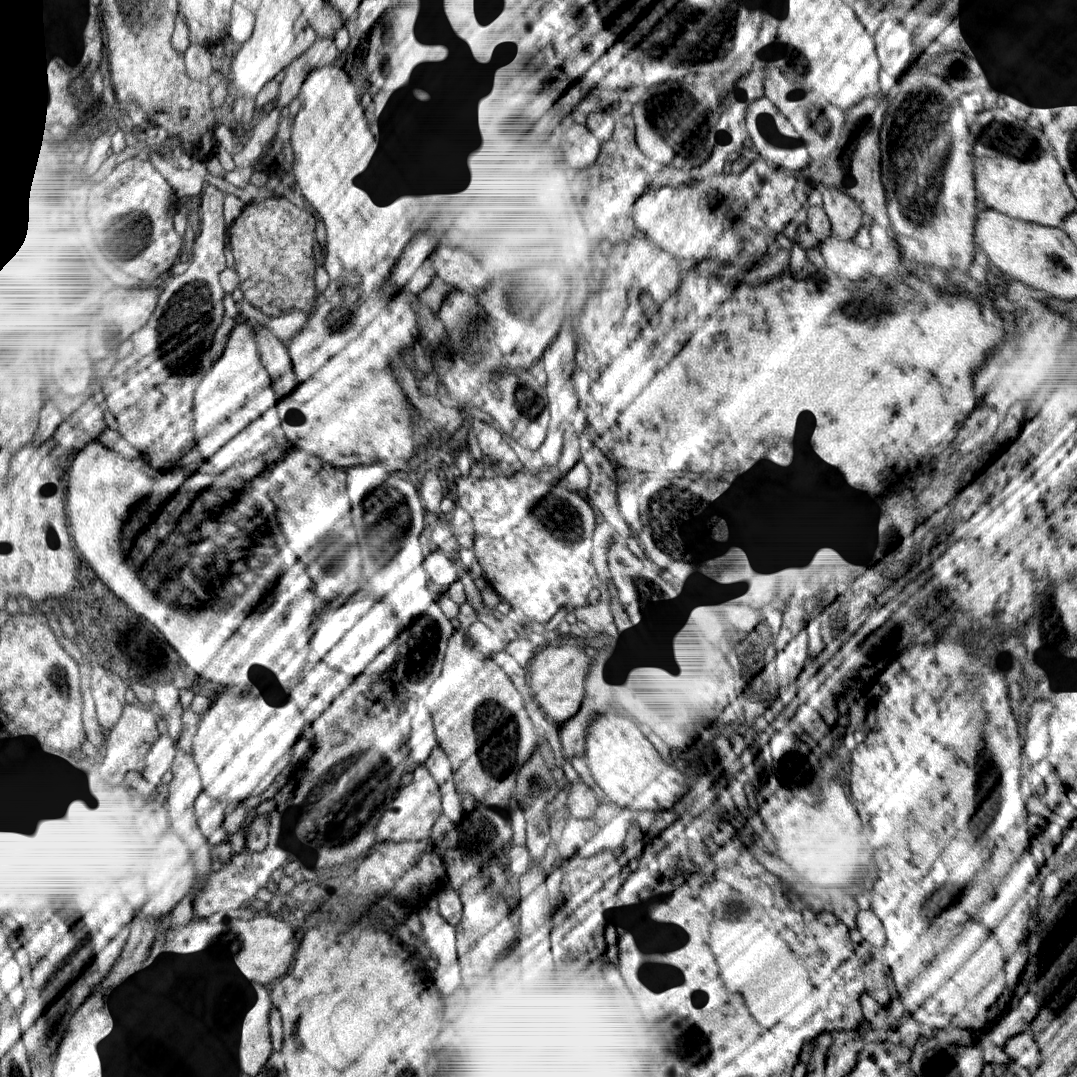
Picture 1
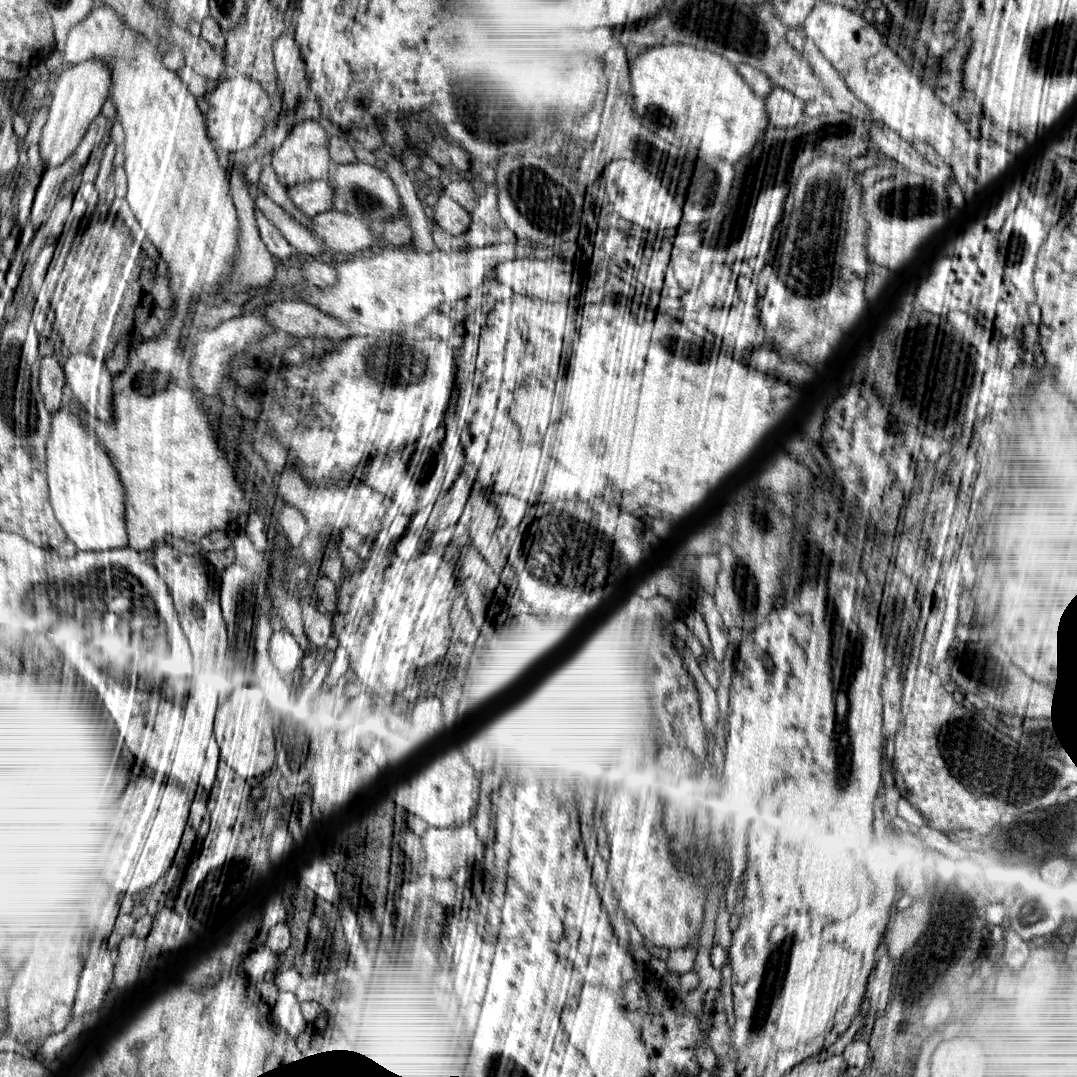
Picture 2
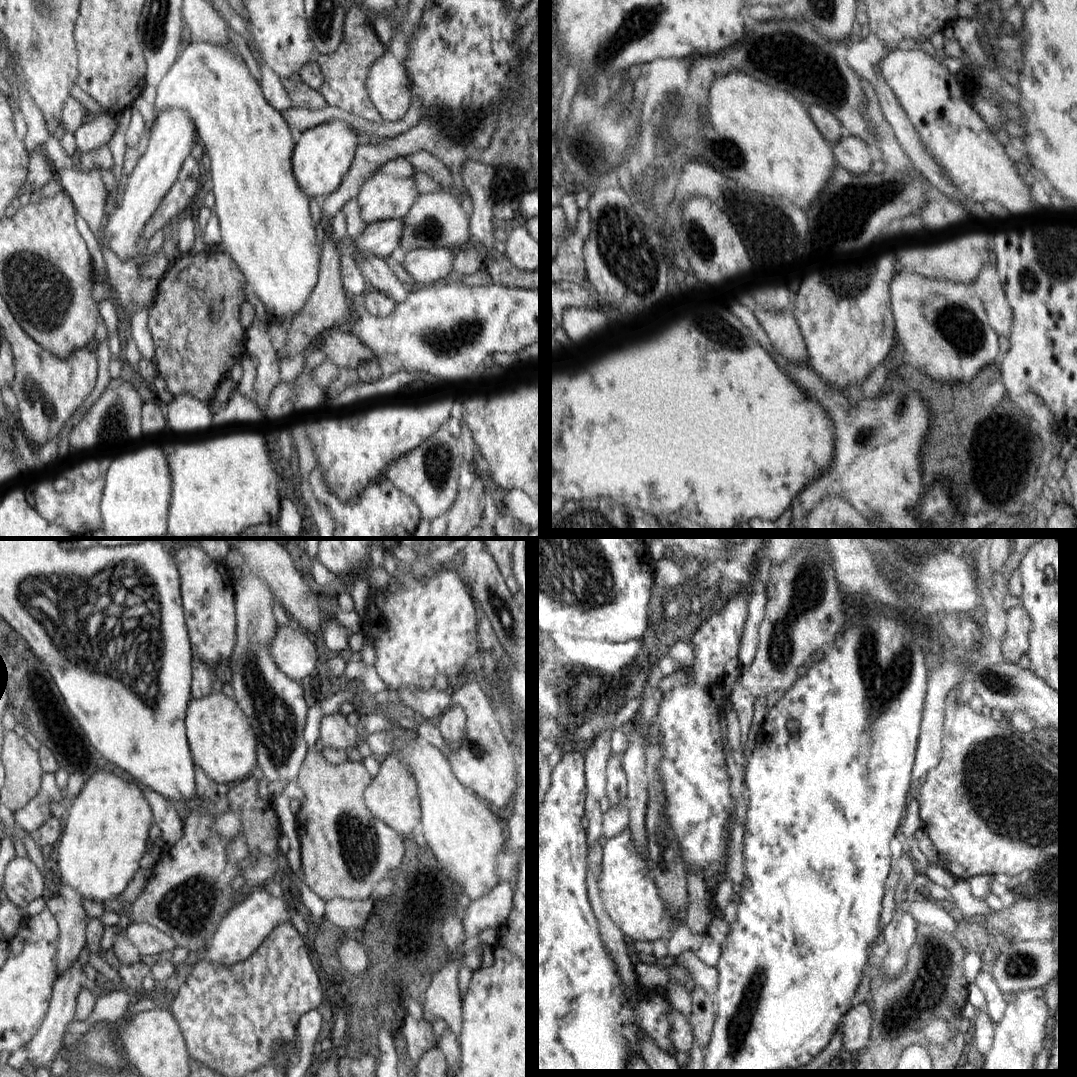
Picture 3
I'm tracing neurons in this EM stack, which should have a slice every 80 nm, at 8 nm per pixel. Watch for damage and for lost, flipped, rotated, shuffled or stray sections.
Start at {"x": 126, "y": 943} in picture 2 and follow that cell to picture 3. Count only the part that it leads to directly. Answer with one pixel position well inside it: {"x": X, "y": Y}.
{"x": 148, "y": 939}

